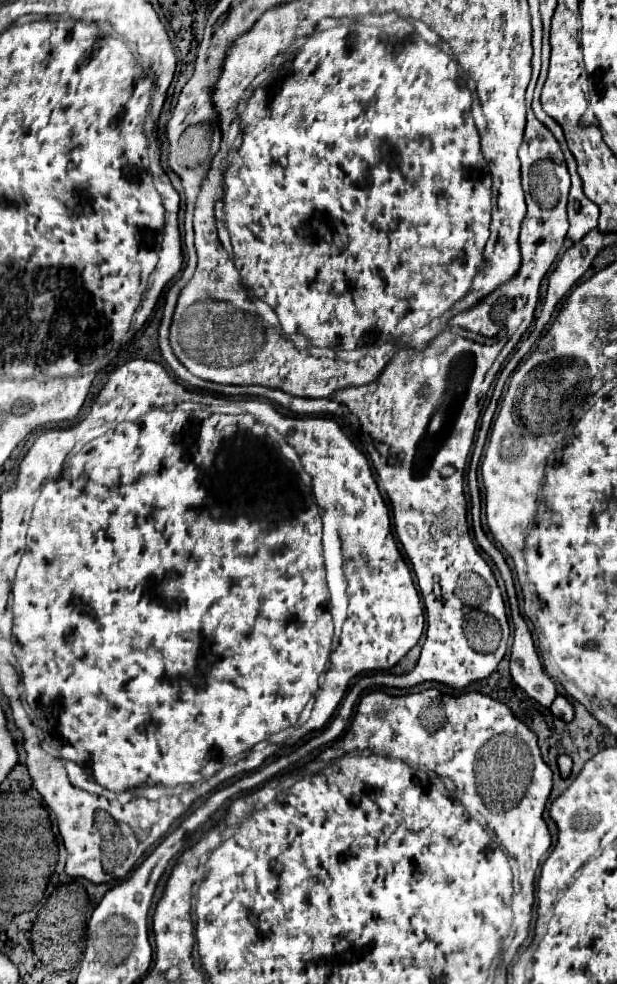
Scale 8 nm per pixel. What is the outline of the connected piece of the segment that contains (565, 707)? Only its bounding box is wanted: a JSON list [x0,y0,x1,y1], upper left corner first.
[551,697,573,721]

